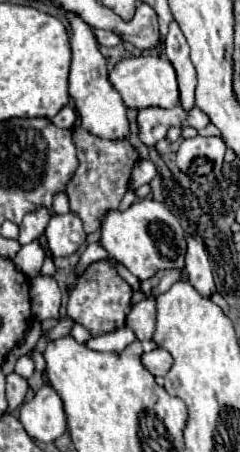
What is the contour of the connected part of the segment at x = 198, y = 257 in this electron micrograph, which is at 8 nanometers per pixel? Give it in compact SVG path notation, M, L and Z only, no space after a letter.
M186 235L186 273L188 273L188 281L204 295L210 297L214 293L214 279L212 279L212 267L208 261L208 253L204 249L204 245L192 237Z

